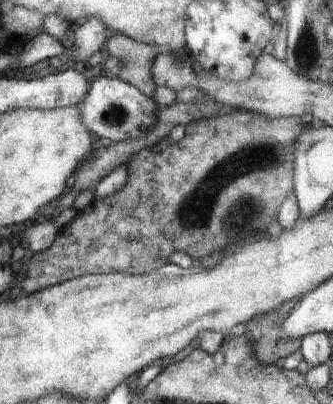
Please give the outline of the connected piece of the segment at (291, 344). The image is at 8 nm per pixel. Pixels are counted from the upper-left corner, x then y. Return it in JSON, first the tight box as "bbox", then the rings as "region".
{"bbox":[246,296,301,364],"region":[[[298,296],[285,301],[280,307],[259,313],[248,322],[246,332],[255,339],[255,352],[260,362],[274,364],[280,357],[299,350],[301,339],[281,336],[281,325],[301,299]]]}

